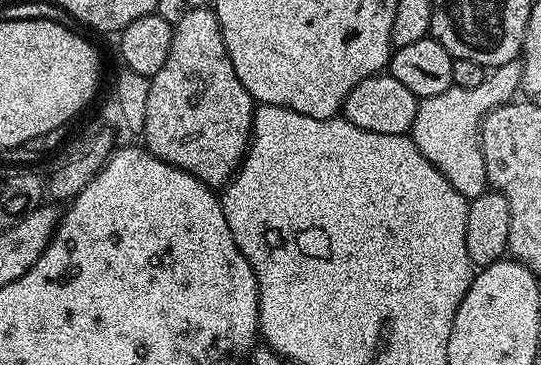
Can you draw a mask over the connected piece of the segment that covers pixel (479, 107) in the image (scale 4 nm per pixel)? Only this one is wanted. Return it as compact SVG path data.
M520 61L508 62L490 69L486 73L483 84L478 84L475 88L459 88L452 85L447 88L447 92L439 92L439 96L422 98L418 101L411 131L412 140L419 148L419 152L423 152L423 156L427 156L427 160L431 160L442 176L453 185L455 192L459 192L467 200L486 193L489 186L487 164L483 160L483 148L481 147L481 122L495 108L514 101L518 97L519 91L522 89L521 65Z

